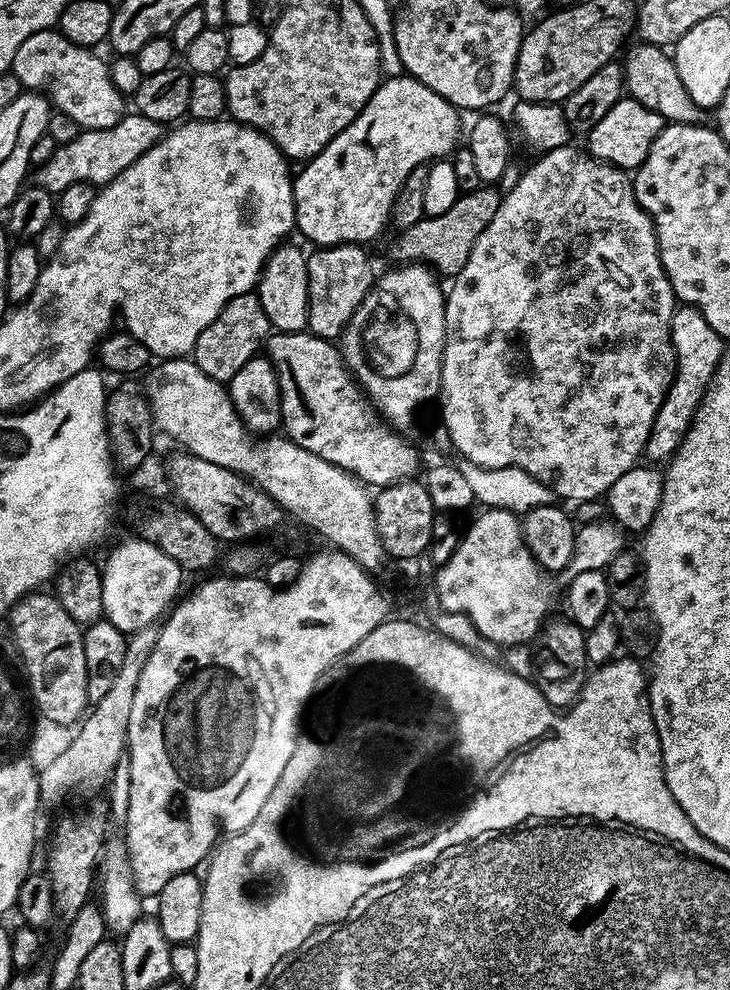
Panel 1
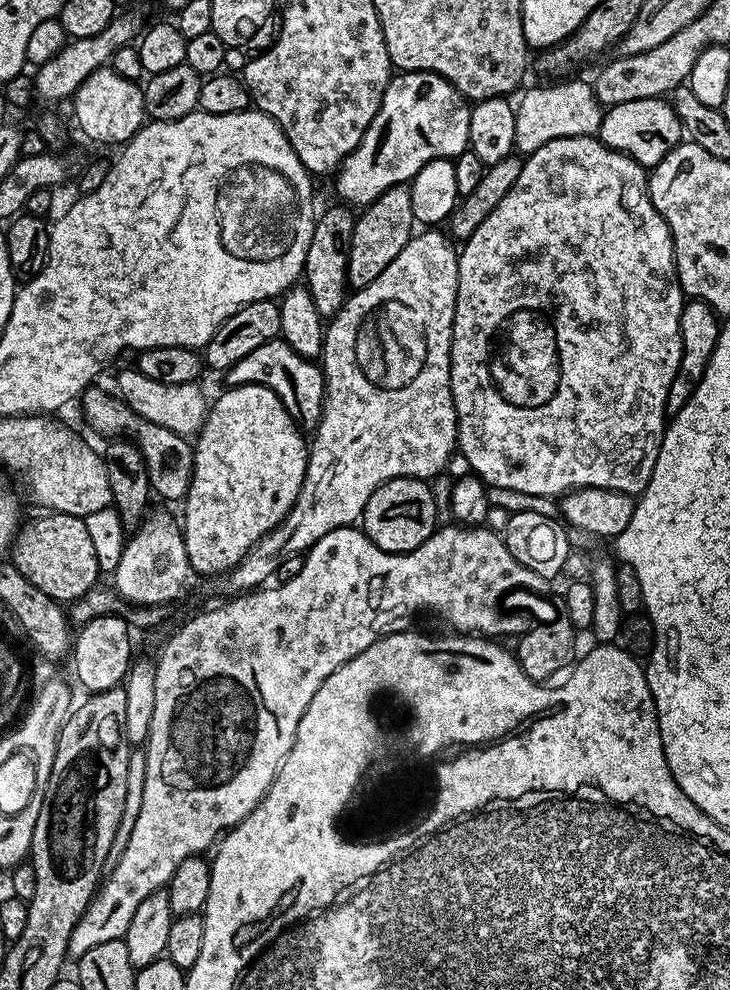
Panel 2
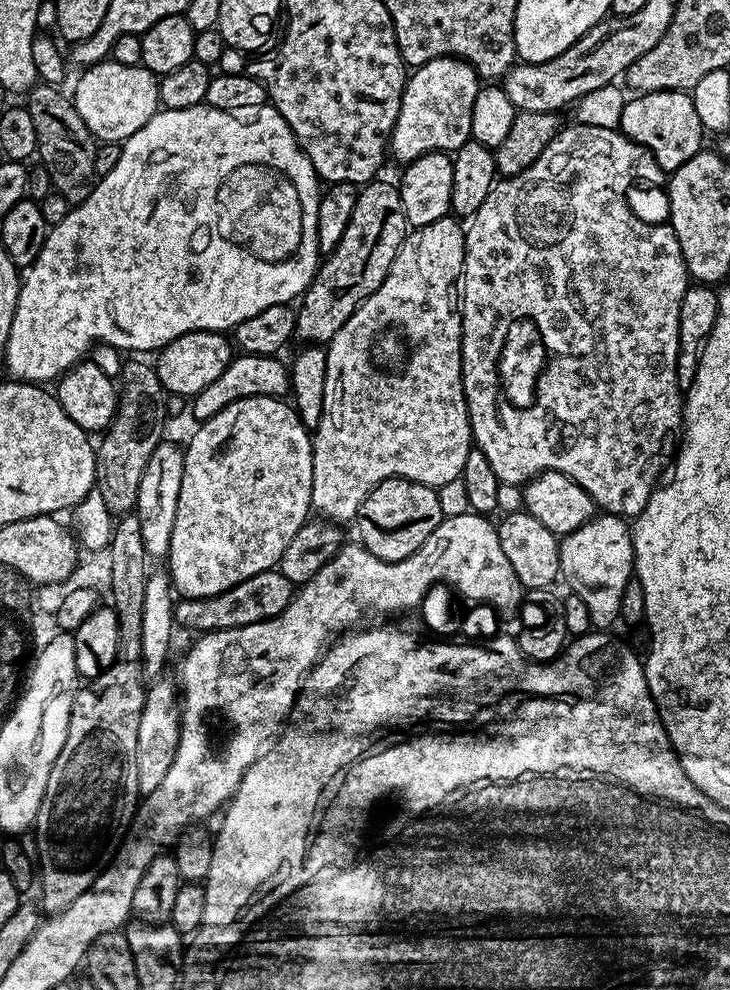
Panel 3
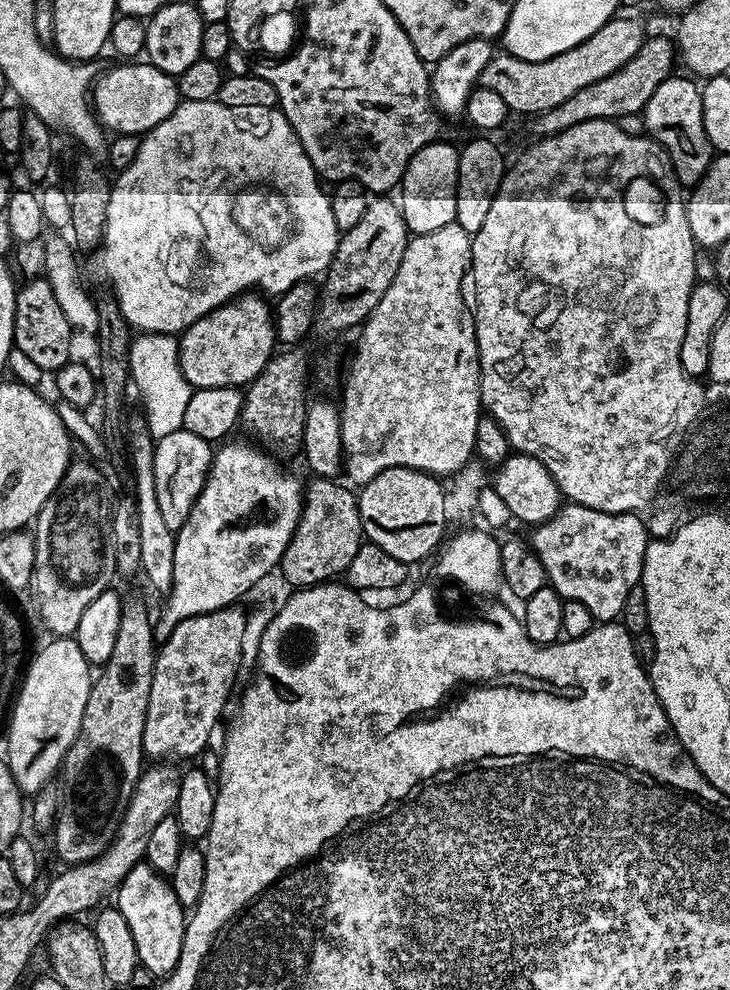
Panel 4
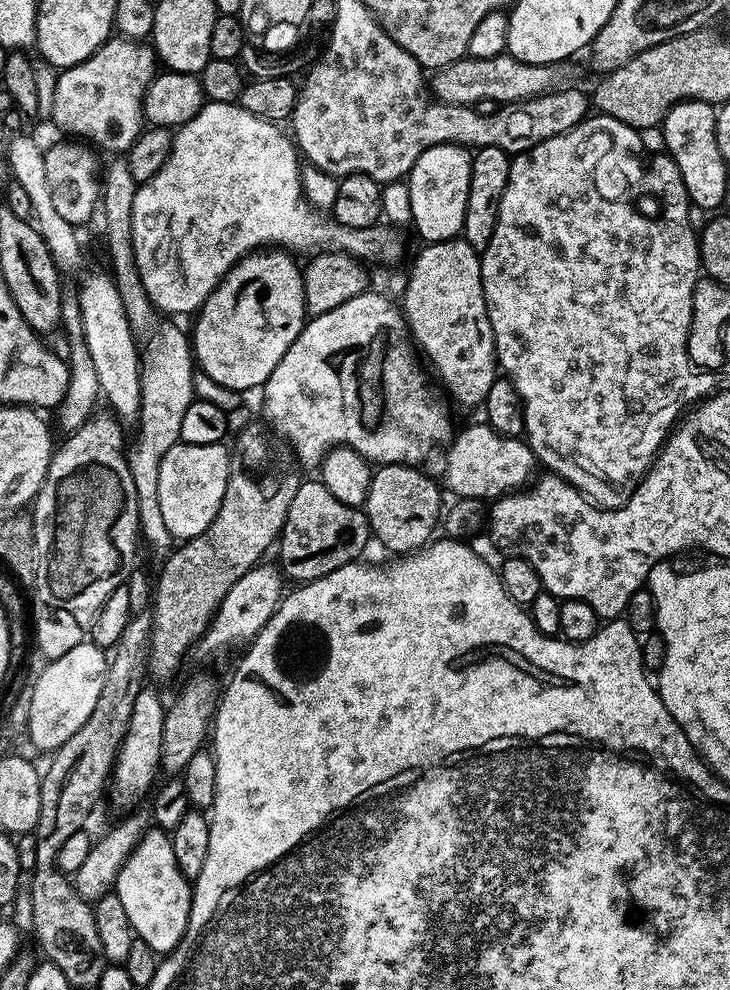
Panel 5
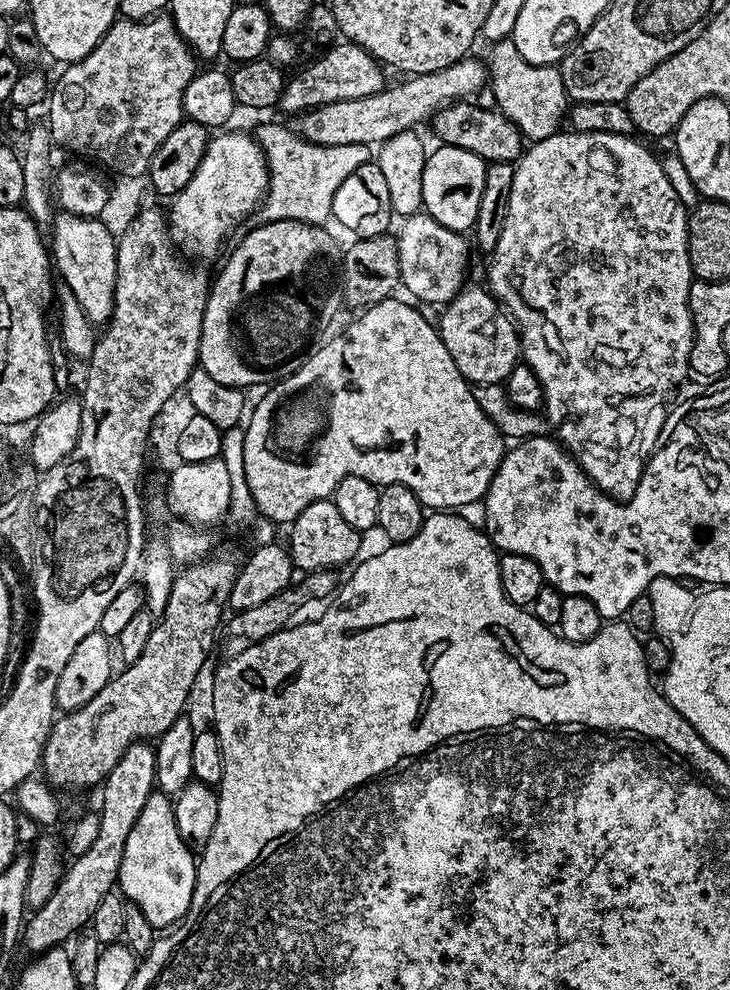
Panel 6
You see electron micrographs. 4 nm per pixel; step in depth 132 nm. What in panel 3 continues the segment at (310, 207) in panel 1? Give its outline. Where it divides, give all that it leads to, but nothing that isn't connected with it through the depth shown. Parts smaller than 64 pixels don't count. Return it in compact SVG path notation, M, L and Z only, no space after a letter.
M443 56L423 65L413 75L412 89L400 103L398 122L390 137L394 157L411 162L427 152L455 153L470 139L470 110L482 87L482 69L471 56Z

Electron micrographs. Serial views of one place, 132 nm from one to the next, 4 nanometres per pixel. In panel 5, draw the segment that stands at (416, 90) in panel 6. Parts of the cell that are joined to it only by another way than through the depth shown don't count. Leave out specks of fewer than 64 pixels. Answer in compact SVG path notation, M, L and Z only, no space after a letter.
M507 54L494 58L474 58L465 55L453 64L439 69L433 75L436 76L433 80L431 77L430 91L433 97L441 100L443 104L475 106L484 98L492 98L499 105L515 104L518 100L529 100L541 96L544 92L559 89L565 83L564 67L563 63L527 64Z

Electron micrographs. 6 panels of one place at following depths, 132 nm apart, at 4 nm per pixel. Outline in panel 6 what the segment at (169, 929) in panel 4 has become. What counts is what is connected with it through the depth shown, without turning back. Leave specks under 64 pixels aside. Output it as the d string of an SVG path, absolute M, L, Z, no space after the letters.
M153 791L152 796L146 799L146 806L134 822L134 828L126 841L125 853L122 855L121 870L118 888L125 901L136 904L142 914L146 914L146 922L150 922L157 930L168 930L183 920L190 910L190 902L196 885L197 857L193 849L182 842L182 834L178 834L178 822L174 822L173 801L163 792Z

